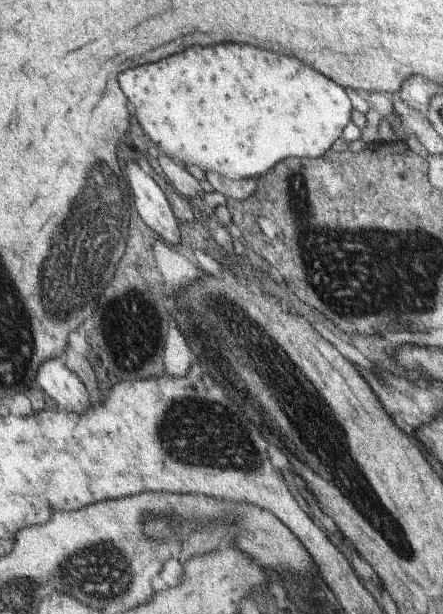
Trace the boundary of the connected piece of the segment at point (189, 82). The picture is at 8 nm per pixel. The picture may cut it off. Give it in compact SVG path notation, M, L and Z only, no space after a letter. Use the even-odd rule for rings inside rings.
M219 44L219 46L209 46L209 48L193 46L191 50L171 56L171 58L165 58L161 62L151 62L151 64L139 66L135 70L127 70L121 74L121 88L127 94L127 98L131 100L131 104L135 106L137 120L149 142L160 152L167 153L180 164L194 164L203 171L215 171L233 180L256 178L266 170L273 168L279 161L289 157L312 159L321 156L328 148L331 148L331 144L337 138L342 136L343 128L347 126L349 116L351 116L349 98L347 98L343 87L339 88L334 81L327 80L325 76L317 74L307 64L303 64L295 58L289 58L289 56L283 56L277 52L269 52L269 50L251 48L251 46L239 46L239 44Z

